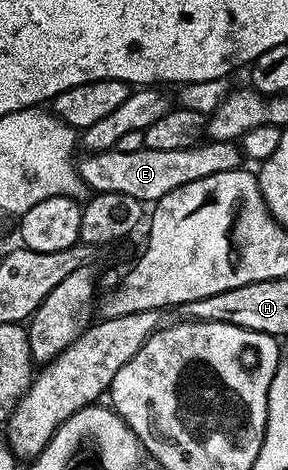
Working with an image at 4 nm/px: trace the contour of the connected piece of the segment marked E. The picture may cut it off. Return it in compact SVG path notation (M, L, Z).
M206 139L200 145L183 151L151 151L147 148L139 151L108 149L102 153L85 153L82 158L82 161L80 158L76 162L76 166L86 190L93 193L119 191L119 195L131 195L143 203L156 203L163 195L167 195L187 183L195 183L195 179L207 179L207 175L219 175L223 171L235 171L242 168L243 165L242 146L237 141L215 141L212 139Z

